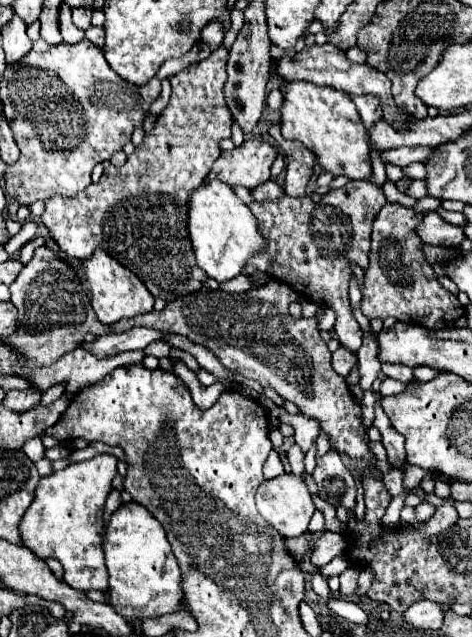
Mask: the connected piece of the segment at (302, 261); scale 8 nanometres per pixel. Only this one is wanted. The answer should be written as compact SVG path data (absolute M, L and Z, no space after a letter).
M352 180L344 188L322 196L320 202L314 202L308 196L250 202L248 208L258 220L260 234L268 238L268 250L260 250L260 254L244 266L242 274L254 274L258 268L260 272L272 274L274 278L290 284L302 298L312 300L322 308L334 308L338 314L334 330L340 346L350 352L358 352L362 330L350 310L348 280L352 270L348 264L356 262L360 268L368 266L372 222L384 204L386 198L382 188L368 180Z

